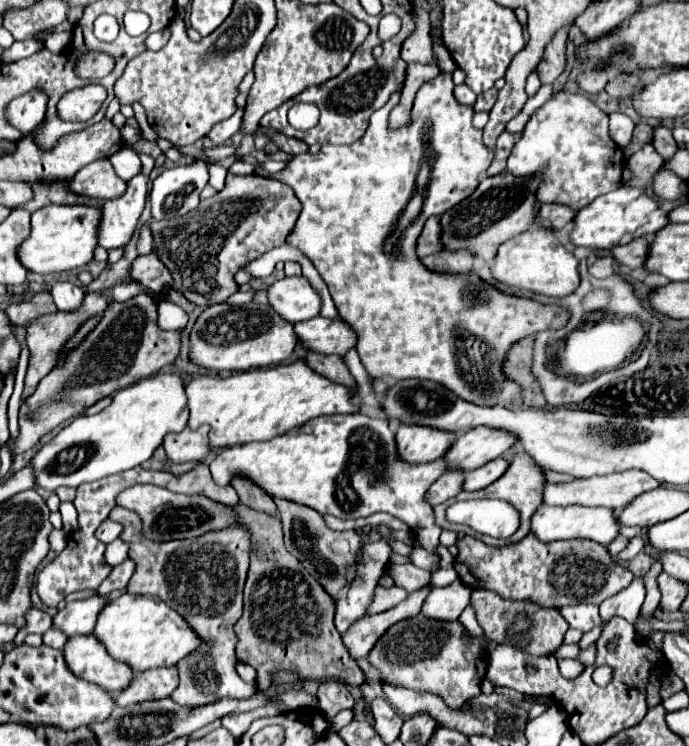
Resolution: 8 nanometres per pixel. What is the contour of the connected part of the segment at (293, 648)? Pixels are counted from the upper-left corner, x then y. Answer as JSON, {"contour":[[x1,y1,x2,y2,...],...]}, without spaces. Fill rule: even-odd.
{"contour":[[242,503,236,513,240,515,238,523,248,525,252,531,250,581,246,581,244,587,244,613,236,623,236,659,258,671,260,689,272,687,270,673,278,669,292,669,306,681,338,677,348,687,362,685,366,675,350,657,334,627,334,599,326,595,322,585,286,551,280,519]]}

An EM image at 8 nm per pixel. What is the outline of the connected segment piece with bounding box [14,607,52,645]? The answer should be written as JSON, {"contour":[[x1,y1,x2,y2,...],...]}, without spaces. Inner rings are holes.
{"contour":[[35,607,27,611,25,618,26,626,18,631,14,639,15,645,22,645,28,634,44,634,52,626,52,617]]}

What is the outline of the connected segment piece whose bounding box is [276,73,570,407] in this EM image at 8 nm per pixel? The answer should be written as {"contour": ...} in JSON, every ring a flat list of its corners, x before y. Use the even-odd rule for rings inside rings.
{"contour":[[440,73,436,79,424,83,414,99,412,119,406,127,389,129,388,118,391,110,398,103,400,93,396,91,390,101,374,112,370,117,370,125,362,139,352,145,322,145,320,153,312,155,296,155,290,159,288,169,276,173,276,179,290,185,296,197,302,203,302,211,294,231,288,235,288,243,298,247,304,255,308,255,322,275,338,315,358,333,356,351,362,359,370,377,390,375,394,379,428,379,442,383,446,389,454,391,460,399,478,405,510,405,510,401,520,399,518,383,506,379,502,371,502,363,506,359,506,351,520,339,532,337,546,329,562,329,570,321,570,313,558,305,544,305,526,297,506,295,496,287,484,283,474,271,470,273,438,273,426,269,416,255,416,239,422,233,422,227,430,215,442,215,450,207,458,205,462,199,470,197,480,183,480,177,492,163,494,151,488,149,482,141,482,131,472,127,472,107,460,105,452,95,454,83,452,73],[422,163,430,165,430,179,426,185,424,205,420,215,406,229,398,229,398,217,406,209,408,201,416,191,416,177,420,173],[454,331,456,331,456,357,466,357,476,347,490,347,484,355,488,377,492,379,492,387,486,391,476,391,470,387,460,369,458,359,454,367]]}

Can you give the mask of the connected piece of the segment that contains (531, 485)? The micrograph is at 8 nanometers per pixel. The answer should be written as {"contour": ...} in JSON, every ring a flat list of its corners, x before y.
{"contour":[[518,451,508,467,508,471,502,475,502,479,494,481,490,487,482,489,482,491,476,491,476,493,460,493,456,499,478,499,478,497,488,497,488,499,506,499,510,501,512,505,516,505,516,509,520,511,522,515,522,525,520,529,510,537,510,539,494,539,494,537,488,537,488,535,478,535,480,541,484,541,486,545,510,545,510,543,516,543,516,541,522,541,528,533,530,533,530,515,542,505,542,491,544,491,544,485,546,485,546,477,544,477,544,469,538,467,538,463,534,463,534,459,530,459,530,455,526,455,526,451]]}

